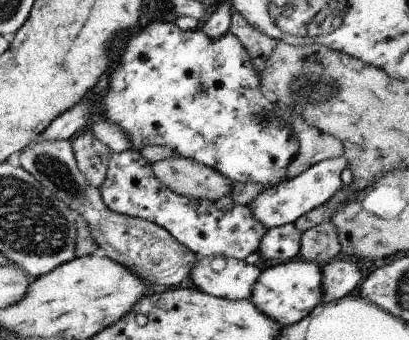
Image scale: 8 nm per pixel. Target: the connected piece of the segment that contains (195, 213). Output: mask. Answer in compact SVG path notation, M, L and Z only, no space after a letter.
M137 150L113 152L105 181L100 187L105 205L118 214L156 223L201 258L217 256L221 259L245 260L248 255L258 251L267 228L253 217L249 207L237 204L224 212L211 199L196 200L180 196L155 177L151 166Z

